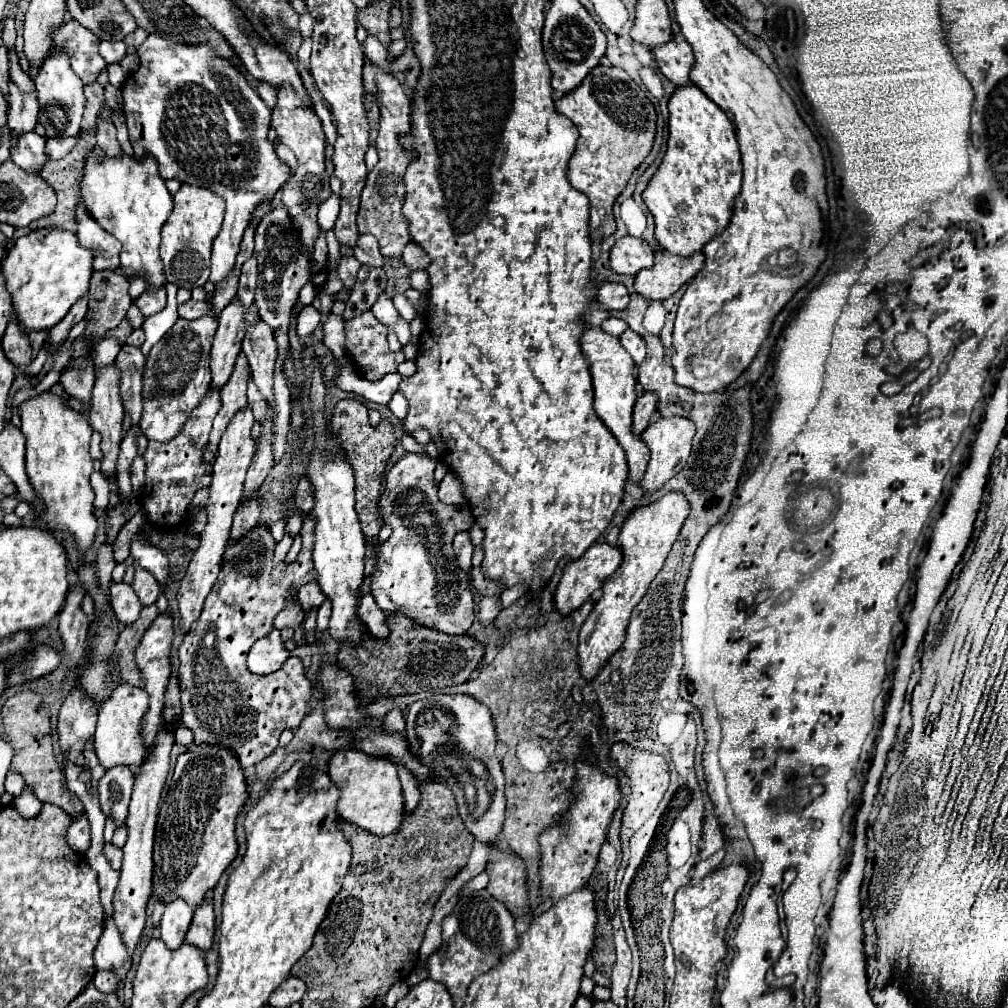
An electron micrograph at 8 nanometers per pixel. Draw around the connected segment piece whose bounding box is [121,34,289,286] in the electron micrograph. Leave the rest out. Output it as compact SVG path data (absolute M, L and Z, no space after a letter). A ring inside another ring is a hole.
M149 34L147 40L137 46L137 54L141 66L125 80L121 88L123 114L127 120L129 140L133 144L135 158L155 158L159 164L159 176L163 180L175 178L179 182L203 186L225 198L225 220L219 236L213 240L209 276L209 282L219 286L235 266L239 242L243 238L243 230L251 220L253 208L259 202L273 198L279 186L285 184L289 172L289 166L277 158L273 144L267 140L271 108L267 108L265 102L251 90L247 80L243 80L241 72L235 72L235 68L231 68L227 60L211 56L207 48L191 48Z

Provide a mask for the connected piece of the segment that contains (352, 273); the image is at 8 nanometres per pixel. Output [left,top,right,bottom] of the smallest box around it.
[337,256,359,288]

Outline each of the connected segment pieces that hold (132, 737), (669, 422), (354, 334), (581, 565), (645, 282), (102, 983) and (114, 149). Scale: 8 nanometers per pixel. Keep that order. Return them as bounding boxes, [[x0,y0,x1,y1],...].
[[93,682,147,768],[641,416,695,492],[345,312,405,380],[555,540,623,614],[635,250,703,300],[93,970,119,994],[95,120,121,158]]

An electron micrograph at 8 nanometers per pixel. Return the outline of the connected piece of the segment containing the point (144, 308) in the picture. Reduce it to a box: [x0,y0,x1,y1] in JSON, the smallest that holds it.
[137,288,167,318]

